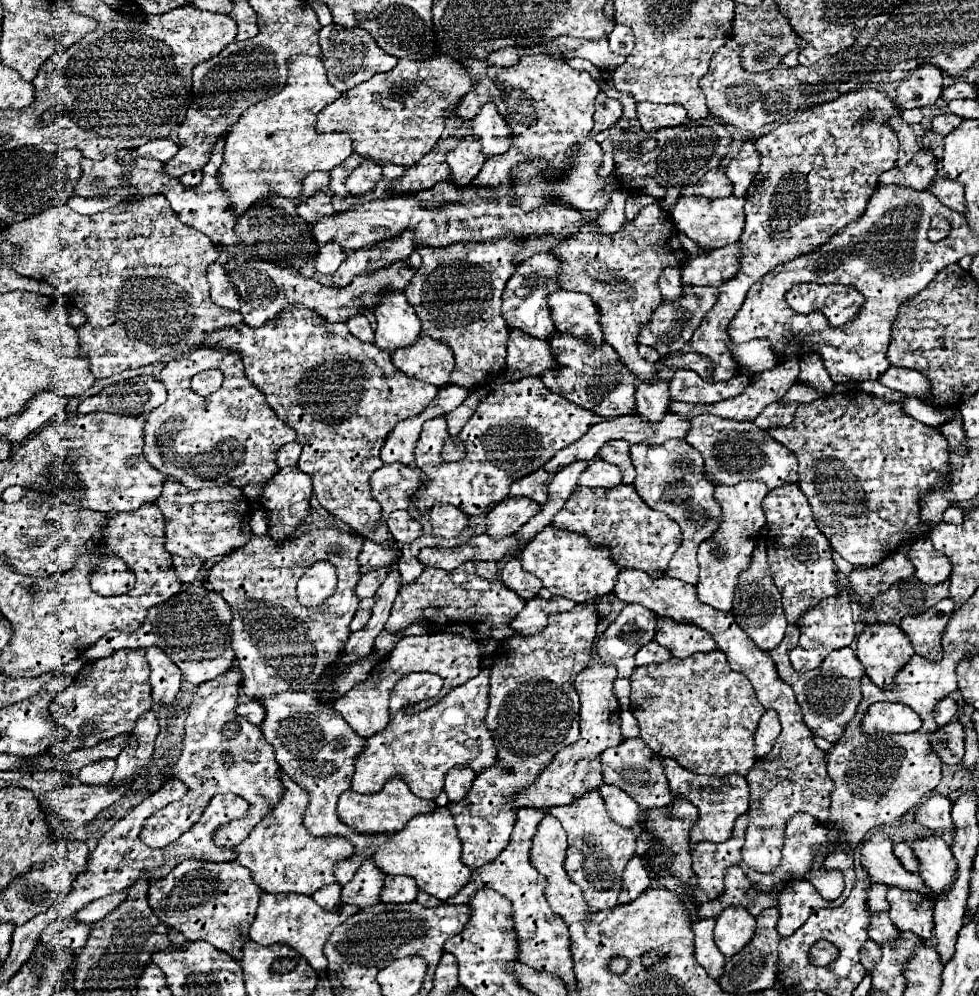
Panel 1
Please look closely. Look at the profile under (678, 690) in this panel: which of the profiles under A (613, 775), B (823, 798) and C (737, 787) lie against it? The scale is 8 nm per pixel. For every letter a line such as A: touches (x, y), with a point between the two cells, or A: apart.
A: touches (646, 744)
B: touches (744, 676)
C: touches (697, 772)

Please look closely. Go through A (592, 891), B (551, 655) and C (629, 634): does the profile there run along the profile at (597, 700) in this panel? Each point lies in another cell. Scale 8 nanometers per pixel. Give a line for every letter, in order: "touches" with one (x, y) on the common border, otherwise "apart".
A: touches (573, 801)
B: touches (561, 748)
C: touches (613, 682)

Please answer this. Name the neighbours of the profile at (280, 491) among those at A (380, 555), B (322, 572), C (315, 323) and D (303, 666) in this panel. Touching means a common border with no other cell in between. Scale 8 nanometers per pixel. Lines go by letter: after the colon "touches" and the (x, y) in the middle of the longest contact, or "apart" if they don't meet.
A: apart
B: apart
C: touches (308, 476)
D: touches (281, 540)

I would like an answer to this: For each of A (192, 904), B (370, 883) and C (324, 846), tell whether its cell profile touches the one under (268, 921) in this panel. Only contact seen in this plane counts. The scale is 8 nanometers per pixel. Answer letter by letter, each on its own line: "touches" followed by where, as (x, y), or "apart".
A: touches (254, 916)
B: touches (351, 904)
C: touches (288, 892)

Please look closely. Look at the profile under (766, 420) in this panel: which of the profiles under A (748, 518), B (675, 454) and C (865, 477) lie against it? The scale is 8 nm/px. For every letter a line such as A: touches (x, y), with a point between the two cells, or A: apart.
A: apart
B: apart
C: touches (787, 424)

